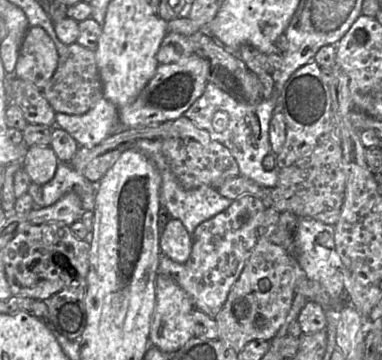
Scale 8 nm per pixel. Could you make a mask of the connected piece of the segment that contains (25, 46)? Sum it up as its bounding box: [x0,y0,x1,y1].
[16,27,58,90]

